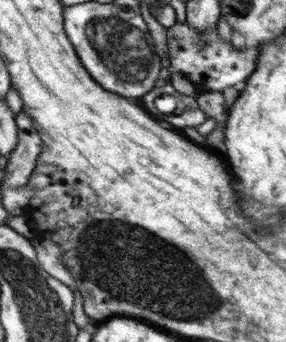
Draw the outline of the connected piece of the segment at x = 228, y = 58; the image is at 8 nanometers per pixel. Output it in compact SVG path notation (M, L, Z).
M176 23L167 29L168 51L170 51L169 71L180 72L183 77L206 92L222 93L224 89L234 89L238 83L245 82L257 66L261 54L258 47L245 50L234 50L231 44L222 42L218 36L217 27L209 33L199 33L189 23Z

